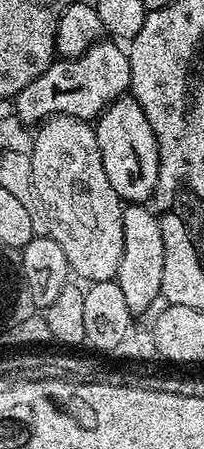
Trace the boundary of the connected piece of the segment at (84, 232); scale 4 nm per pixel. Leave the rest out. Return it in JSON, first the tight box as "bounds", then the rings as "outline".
{"bounds":[28,115,123,283],"outline":[[[54,115],[53,118],[44,120],[36,128],[36,131],[37,136],[33,139],[33,151],[28,152],[28,157],[31,161],[31,174],[35,177],[35,193],[39,193],[43,219],[49,222],[48,234],[63,249],[63,253],[69,262],[69,270],[78,280],[86,281],[85,279],[90,279],[93,283],[105,283],[108,279],[109,282],[116,280],[119,261],[123,257],[123,217],[121,216],[123,201],[115,193],[115,189],[111,189],[111,181],[107,181],[107,172],[103,170],[103,153],[99,153],[99,141],[97,140],[94,124],[83,119],[76,119],[70,115]]]}

